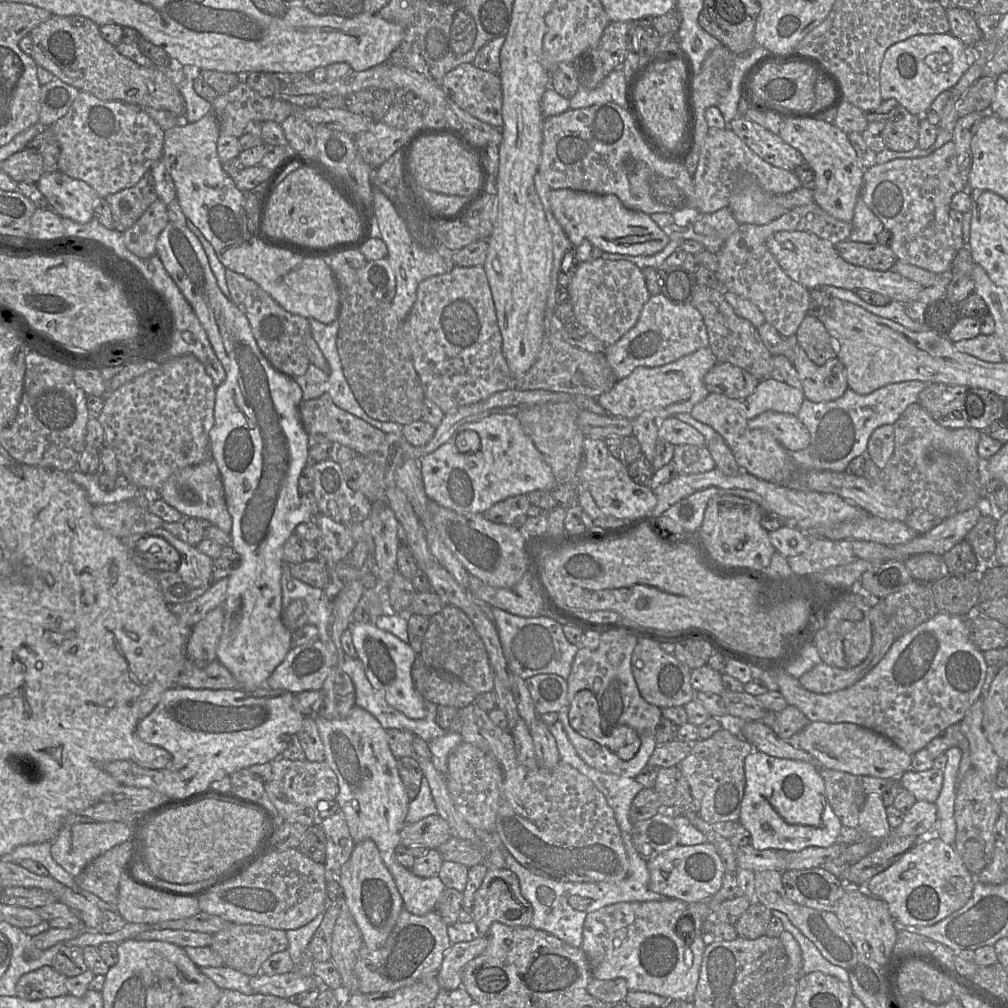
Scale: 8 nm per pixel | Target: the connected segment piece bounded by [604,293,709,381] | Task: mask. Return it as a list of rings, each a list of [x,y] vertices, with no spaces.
[[[662,293],[650,296],[636,324],[604,354],[617,381],[640,366],[658,367],[709,346],[707,329],[700,312],[691,304],[676,305]]]

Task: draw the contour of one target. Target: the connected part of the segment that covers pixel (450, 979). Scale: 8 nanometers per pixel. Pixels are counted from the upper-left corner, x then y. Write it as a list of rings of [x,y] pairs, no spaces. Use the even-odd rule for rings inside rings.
[[[486,935],[469,942],[452,944],[445,954],[437,974],[437,980],[442,990],[455,990],[462,986],[462,971],[464,967],[487,947]]]

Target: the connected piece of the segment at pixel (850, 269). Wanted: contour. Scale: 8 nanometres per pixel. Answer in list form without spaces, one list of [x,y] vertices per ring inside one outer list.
[[[781,231],[767,241],[767,248],[772,253],[782,270],[795,282],[809,290],[827,285],[846,290],[867,289],[887,296],[891,301],[909,304],[919,299],[923,287],[891,270],[879,271],[856,266],[843,260],[835,245],[828,240],[806,231]]]

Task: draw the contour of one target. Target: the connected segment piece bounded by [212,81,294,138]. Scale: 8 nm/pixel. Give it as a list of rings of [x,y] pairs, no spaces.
[[[241,81],[233,90],[216,97],[212,112],[222,134],[240,138],[250,121],[281,124],[294,113],[294,106],[279,96],[263,97]]]

